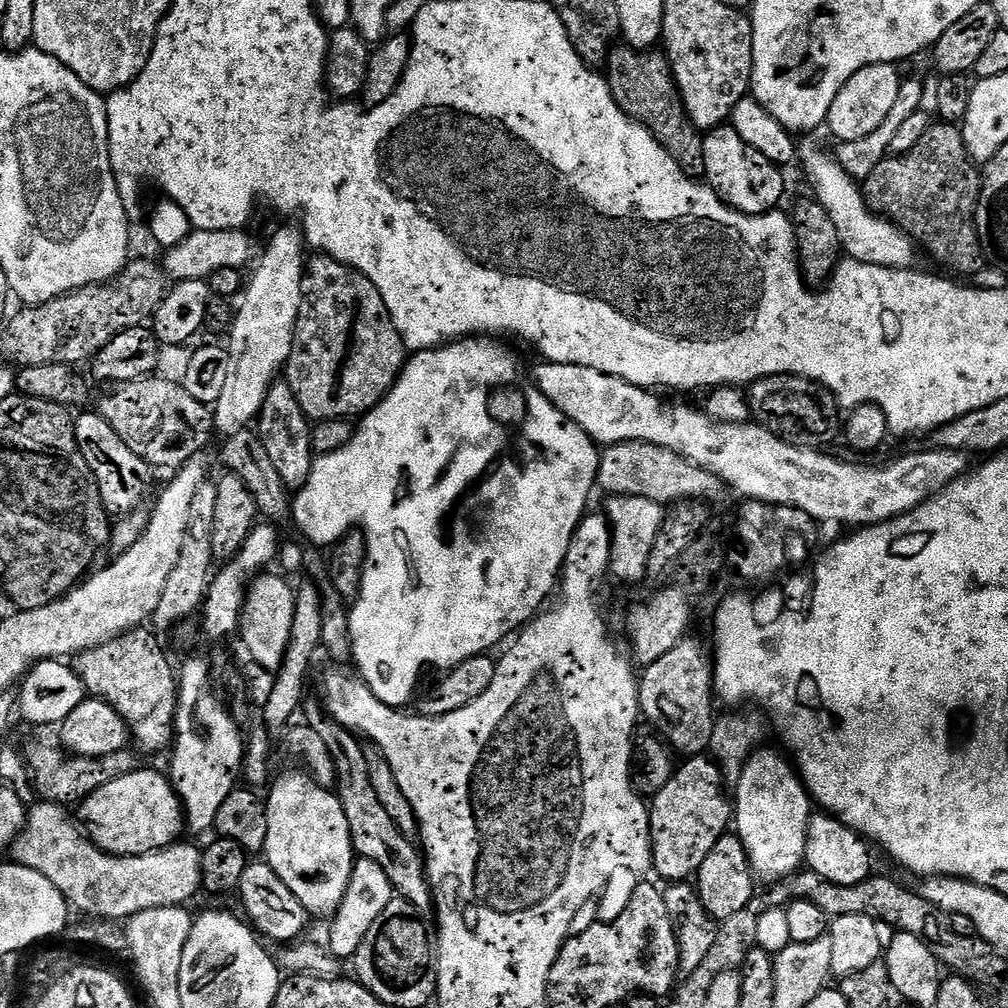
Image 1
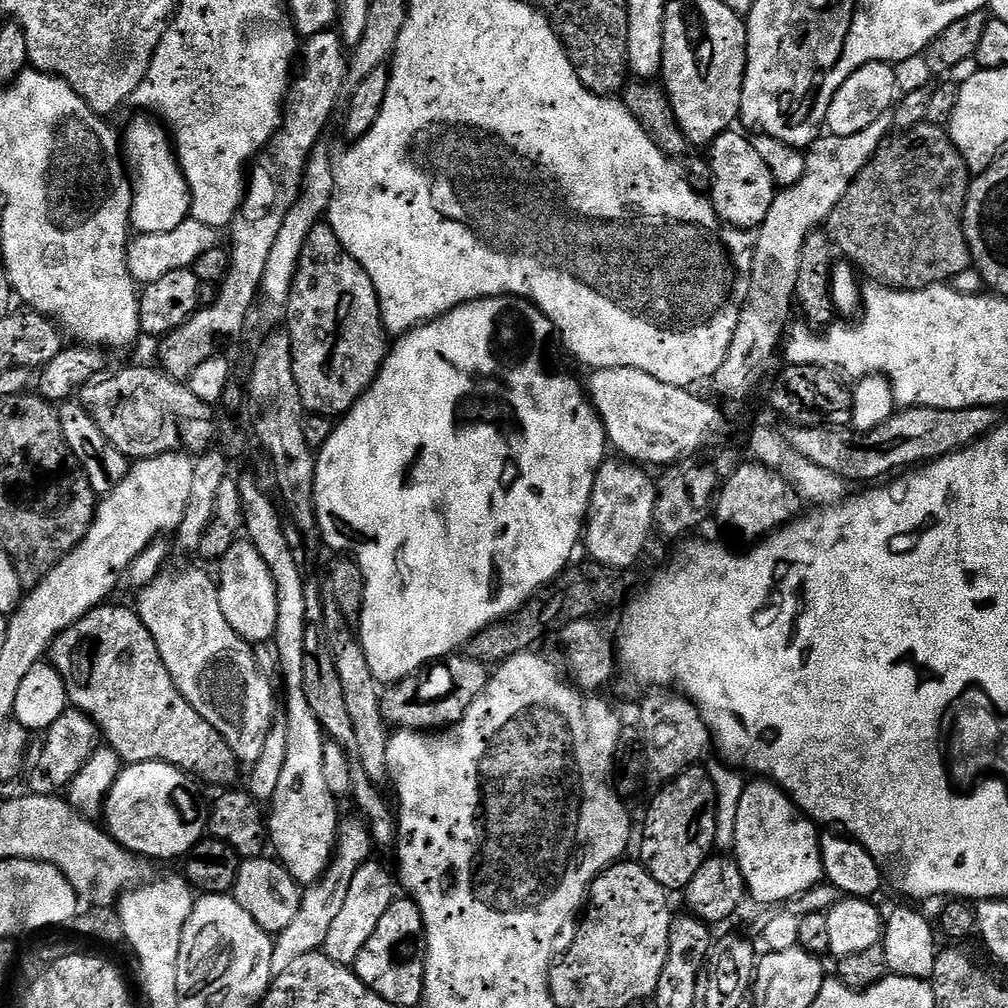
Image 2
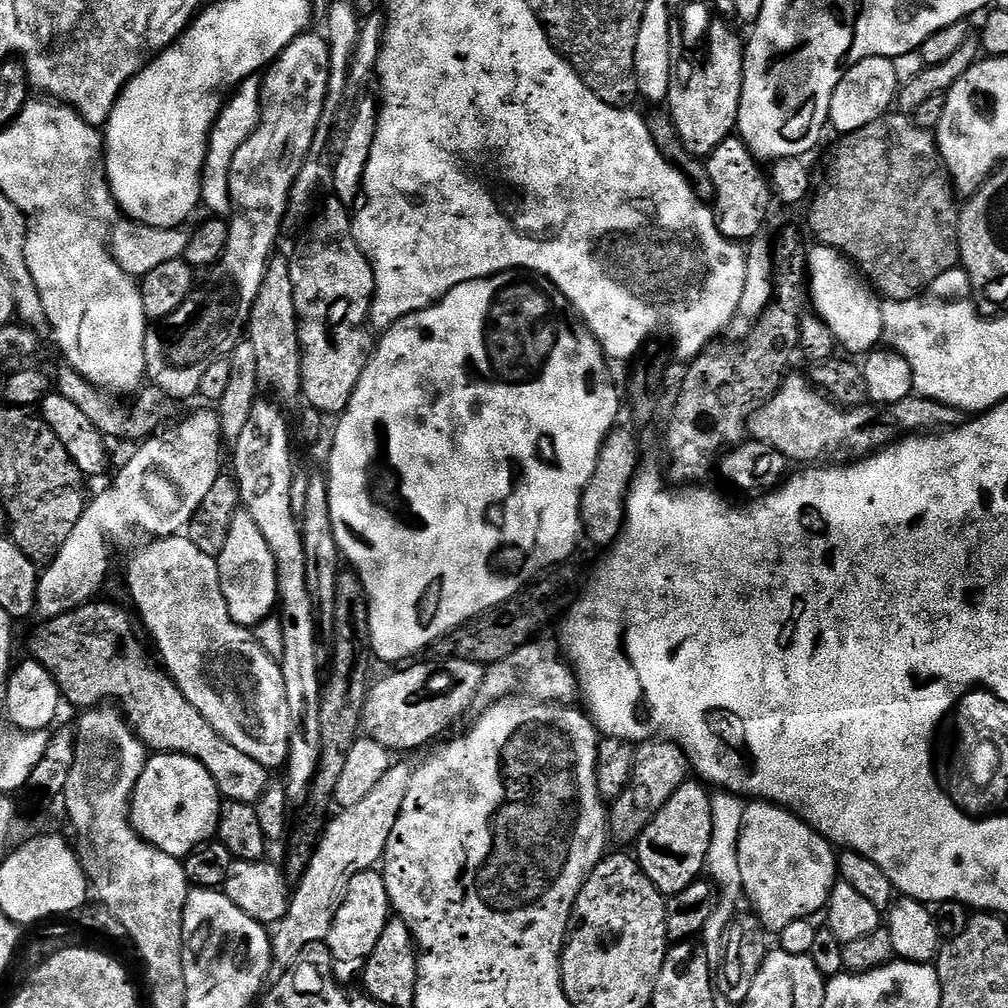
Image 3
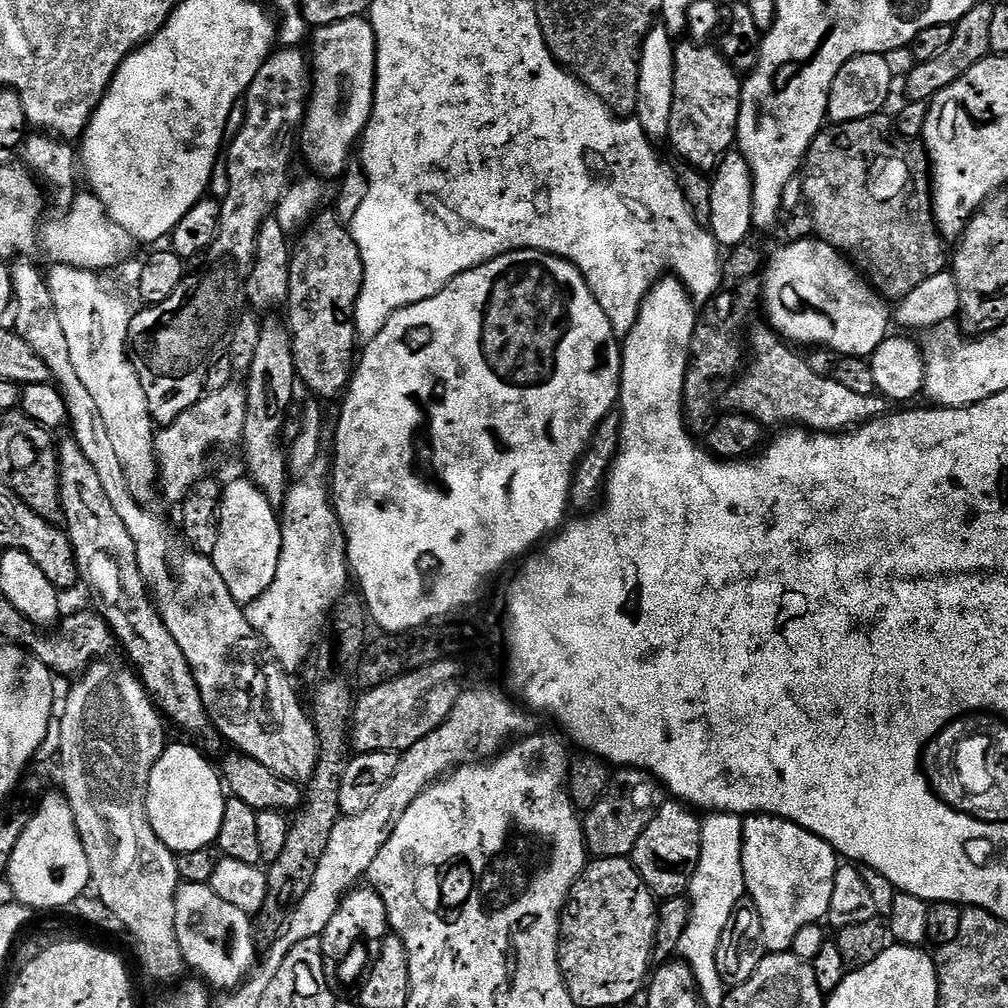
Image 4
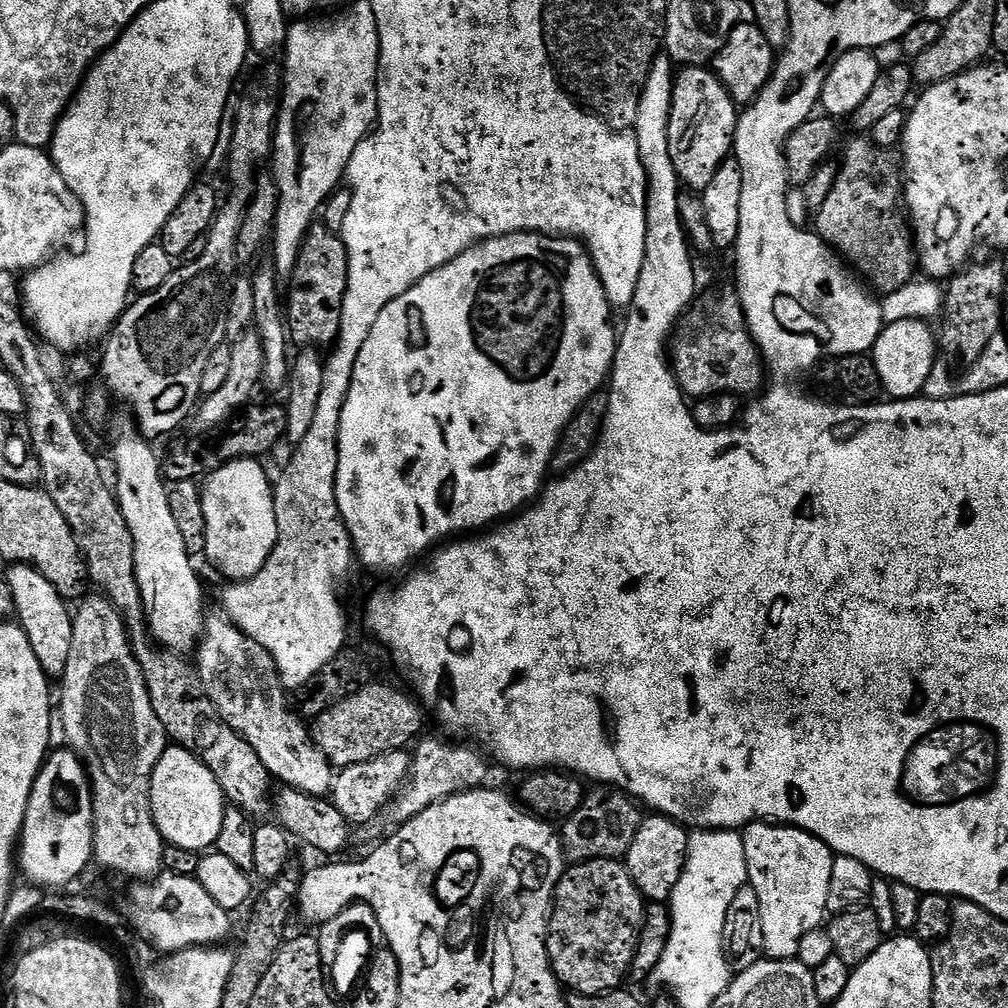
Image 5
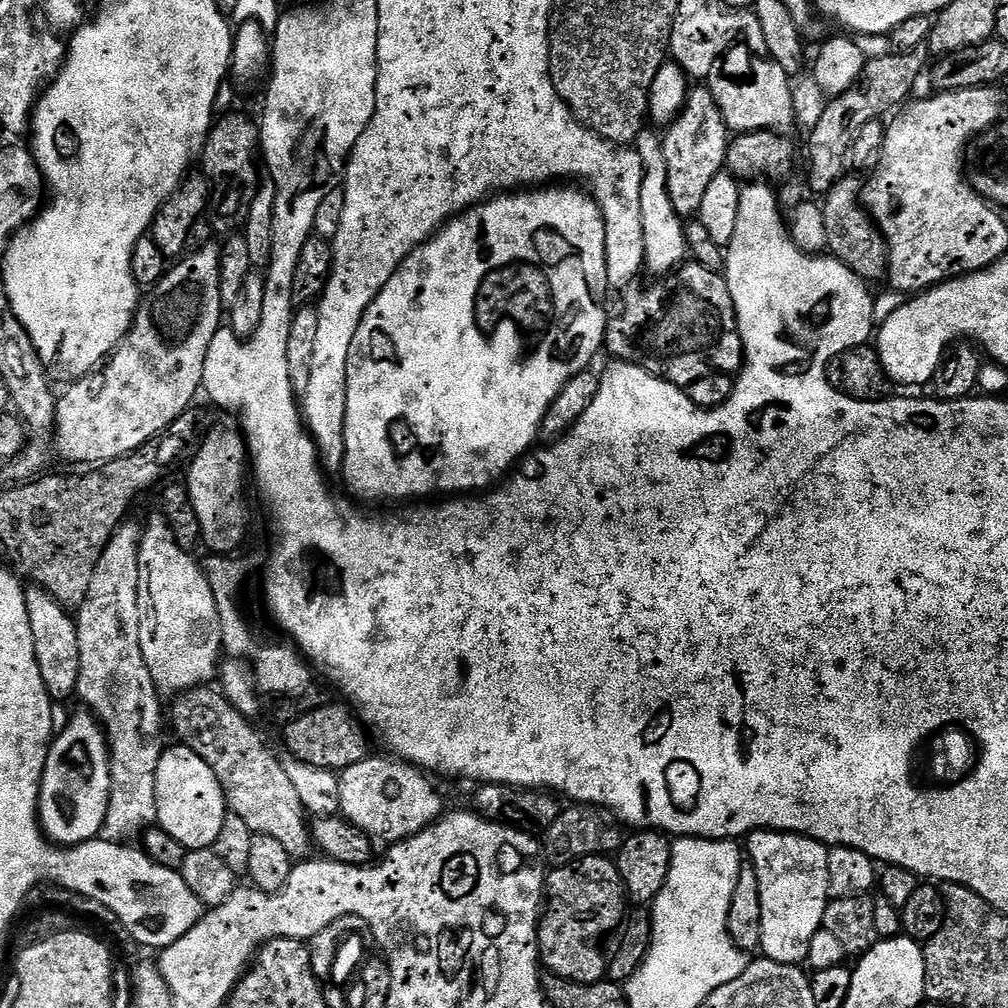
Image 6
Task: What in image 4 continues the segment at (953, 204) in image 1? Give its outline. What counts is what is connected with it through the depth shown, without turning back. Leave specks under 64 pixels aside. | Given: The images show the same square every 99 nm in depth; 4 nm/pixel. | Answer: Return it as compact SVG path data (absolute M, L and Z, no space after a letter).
M877 114L858 118L854 122L845 124L832 124L820 129L814 138L814 142L808 147L807 154L802 165L802 179L804 182L805 203L813 212L815 235L826 241L830 246L834 246L840 251L841 256L847 258L863 275L869 284L880 293L881 297L888 302L899 302L904 296L910 294L916 286L925 282L928 278L933 278L939 272L945 271L950 260L950 252L946 247L946 241L936 228L936 215L932 213L932 185L930 183L930 165L928 153L924 150L923 143L911 144L908 139L896 128L891 115Z

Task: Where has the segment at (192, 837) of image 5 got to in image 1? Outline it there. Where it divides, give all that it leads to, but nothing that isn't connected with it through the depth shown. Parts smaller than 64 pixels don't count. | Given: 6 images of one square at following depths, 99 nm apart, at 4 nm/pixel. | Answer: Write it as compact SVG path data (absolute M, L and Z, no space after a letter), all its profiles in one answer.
M143 768L122 778L114 778L114 782L106 782L106 786L91 792L79 805L80 816L84 819L82 828L88 839L112 856L141 856L161 851L177 843L181 839L180 831L185 831L184 805L180 803L180 795L173 788L171 779L165 773L163 776L152 768Z

